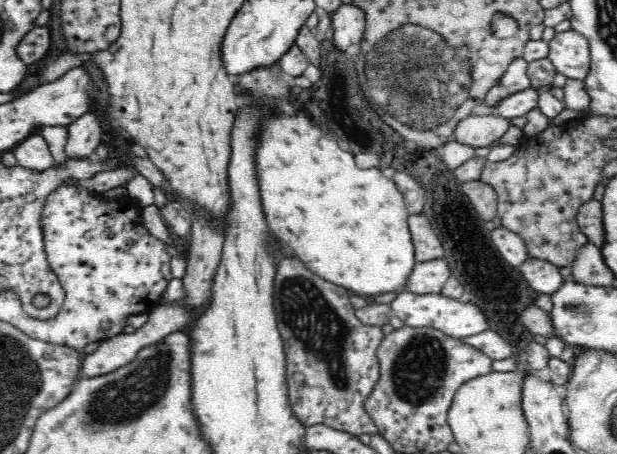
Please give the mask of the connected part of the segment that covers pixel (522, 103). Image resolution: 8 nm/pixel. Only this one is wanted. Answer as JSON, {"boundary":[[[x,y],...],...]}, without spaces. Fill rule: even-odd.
{"boundary":[[[532,88],[525,89],[519,93],[513,93],[505,99],[501,99],[497,105],[493,107],[484,107],[481,109],[490,115],[512,120],[517,117],[524,117],[532,109],[538,108],[539,97],[536,90]]]}

